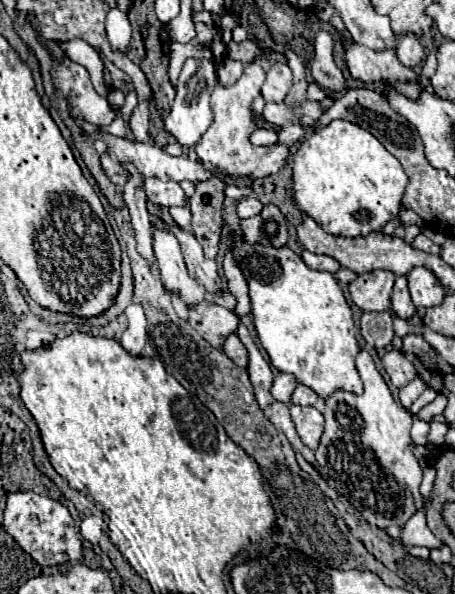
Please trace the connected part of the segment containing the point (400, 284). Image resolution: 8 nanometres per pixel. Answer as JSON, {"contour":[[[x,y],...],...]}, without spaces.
{"contour":[[[404,275],[396,277],[396,283],[394,283],[394,293],[392,293],[392,311],[406,319],[406,317],[412,317],[416,313],[416,307],[410,299],[410,291],[408,291],[408,281]]]}

